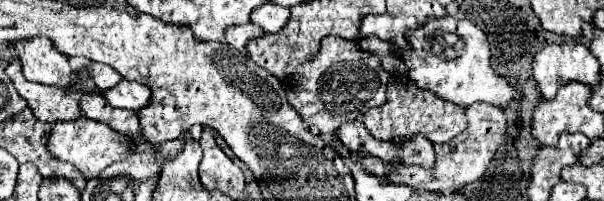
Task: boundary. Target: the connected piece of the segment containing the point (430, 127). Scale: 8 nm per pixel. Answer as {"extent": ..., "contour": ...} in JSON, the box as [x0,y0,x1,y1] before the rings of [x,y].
{"extent":[363,76,467,144],"contour":[[[395,76],[387,84],[387,102],[379,108],[371,108],[363,116],[363,124],[377,136],[377,140],[391,140],[395,136],[413,136],[423,134],[433,144],[443,144],[461,134],[467,128],[465,108],[447,100],[441,100],[433,92],[421,90],[407,76]]]}

